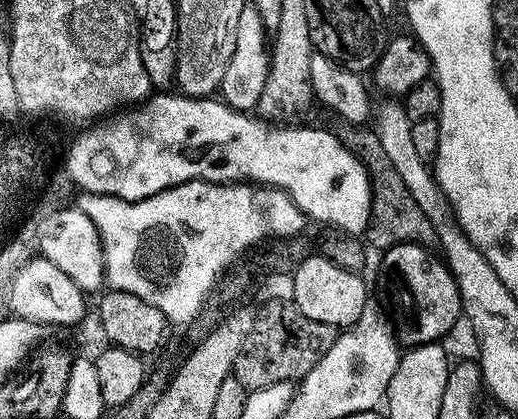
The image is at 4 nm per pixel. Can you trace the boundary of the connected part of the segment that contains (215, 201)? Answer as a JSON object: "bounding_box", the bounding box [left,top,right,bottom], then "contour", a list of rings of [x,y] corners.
{"bounding_box":[78,181,268,324],"contour":[[[201,181],[183,182],[177,186],[171,186],[169,190],[163,190],[154,196],[143,198],[137,202],[128,202],[124,198],[112,198],[109,194],[84,194],[81,197],[81,202],[78,202],[78,207],[79,210],[84,212],[93,221],[97,232],[100,234],[100,243],[104,250],[104,272],[107,285],[113,290],[121,290],[122,292],[132,293],[134,296],[140,297],[146,304],[150,304],[158,309],[159,312],[162,312],[169,323],[181,322],[181,324],[187,324],[192,322],[194,316],[204,307],[206,299],[213,293],[212,285],[217,285],[221,274],[241,256],[247,255],[253,249],[251,246],[255,242],[262,241],[264,233],[268,230],[267,224],[260,219],[260,206],[256,203],[256,198],[252,195],[251,188],[253,189],[248,184],[225,184],[223,182]]]}

